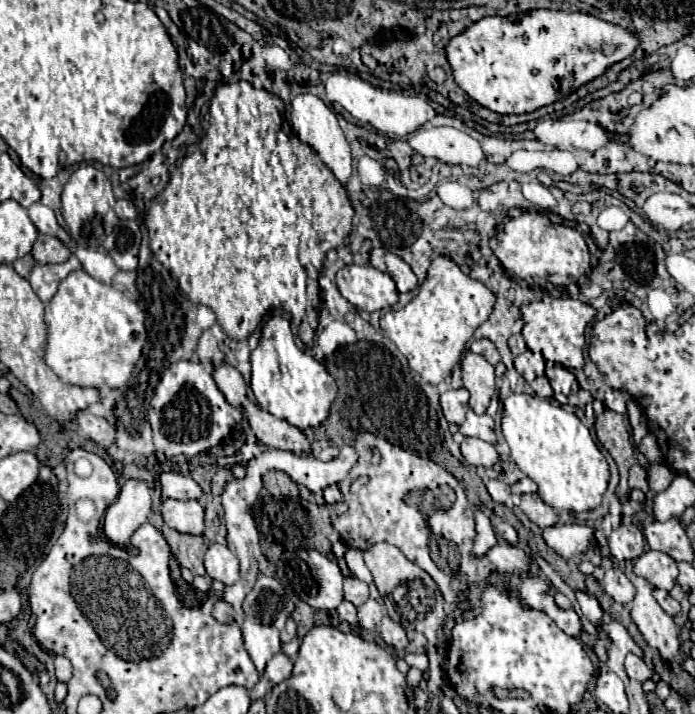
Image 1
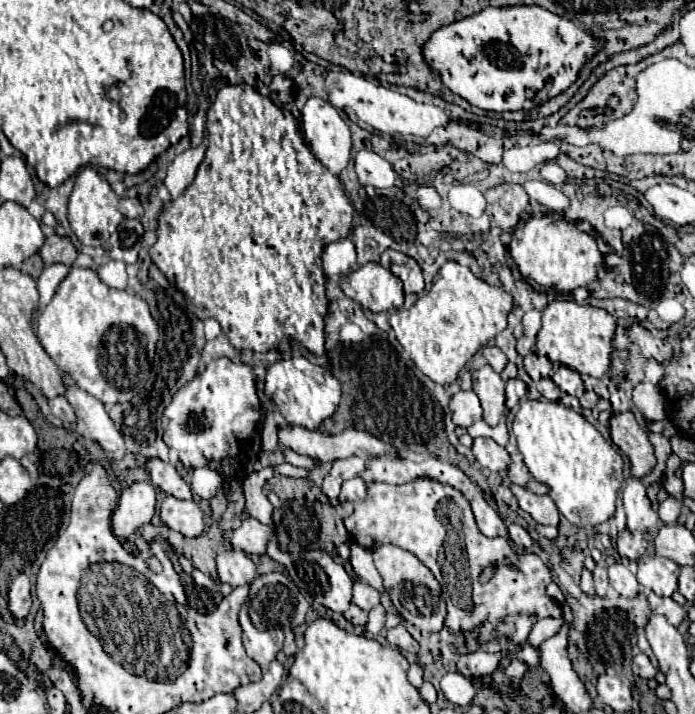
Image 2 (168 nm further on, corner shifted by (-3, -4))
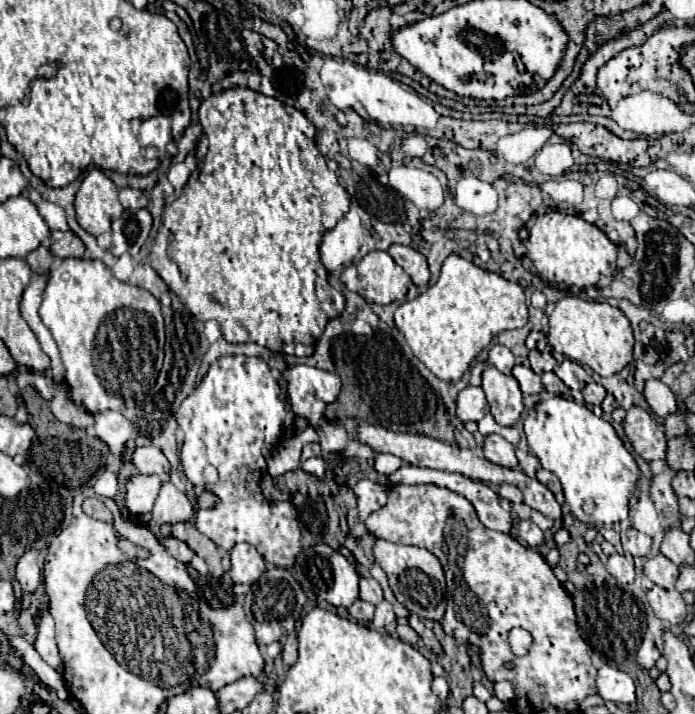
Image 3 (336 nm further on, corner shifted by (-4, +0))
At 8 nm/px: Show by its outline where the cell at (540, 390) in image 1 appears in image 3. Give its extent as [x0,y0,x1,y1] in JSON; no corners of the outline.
[541,372,569,396]

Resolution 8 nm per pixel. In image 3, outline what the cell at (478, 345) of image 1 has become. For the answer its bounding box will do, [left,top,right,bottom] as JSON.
[489,345,515,375]

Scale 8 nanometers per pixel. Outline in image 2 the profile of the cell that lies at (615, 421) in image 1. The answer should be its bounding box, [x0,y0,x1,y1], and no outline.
[610,411,656,477]

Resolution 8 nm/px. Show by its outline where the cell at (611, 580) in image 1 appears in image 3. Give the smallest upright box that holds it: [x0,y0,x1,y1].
[607,553,635,585]

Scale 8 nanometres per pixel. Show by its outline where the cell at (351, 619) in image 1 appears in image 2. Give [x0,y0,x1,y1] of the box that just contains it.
[344,605,368,625]

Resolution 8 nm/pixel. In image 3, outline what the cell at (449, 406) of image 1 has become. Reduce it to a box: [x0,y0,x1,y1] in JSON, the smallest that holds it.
[457,387,489,421]

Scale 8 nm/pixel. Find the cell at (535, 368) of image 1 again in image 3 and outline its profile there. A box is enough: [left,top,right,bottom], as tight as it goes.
[528,346,558,375]

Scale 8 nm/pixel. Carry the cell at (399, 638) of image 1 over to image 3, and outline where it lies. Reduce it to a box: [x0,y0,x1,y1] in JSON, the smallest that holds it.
[397,625,421,647]

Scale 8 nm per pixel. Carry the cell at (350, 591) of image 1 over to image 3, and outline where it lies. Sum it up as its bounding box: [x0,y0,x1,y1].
[359,579,383,605]

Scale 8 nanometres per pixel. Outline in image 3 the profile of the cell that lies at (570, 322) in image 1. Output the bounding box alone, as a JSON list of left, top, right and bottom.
[549,297,633,377]

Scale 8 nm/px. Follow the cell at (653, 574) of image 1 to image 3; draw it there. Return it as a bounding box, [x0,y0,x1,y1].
[643,553,679,589]

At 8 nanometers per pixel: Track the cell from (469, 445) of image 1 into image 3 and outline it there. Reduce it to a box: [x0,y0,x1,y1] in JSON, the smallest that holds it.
[483,435,517,467]

